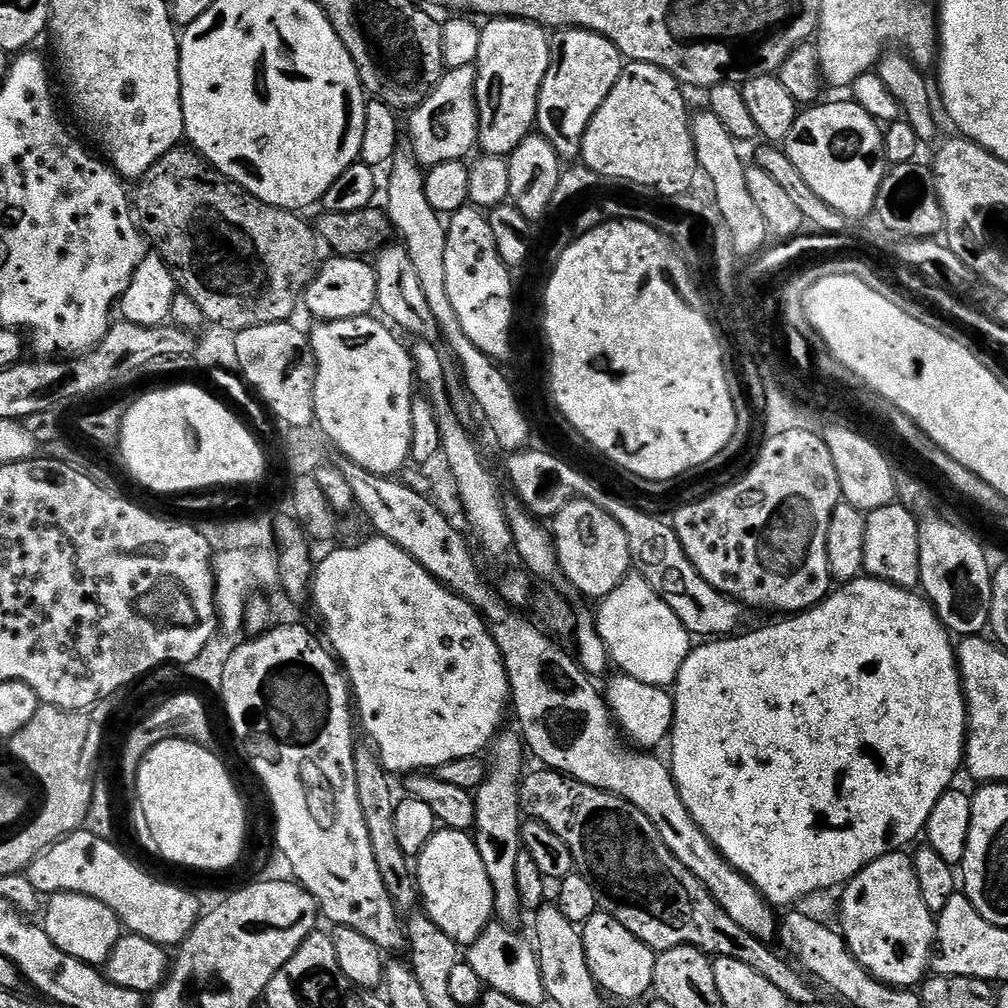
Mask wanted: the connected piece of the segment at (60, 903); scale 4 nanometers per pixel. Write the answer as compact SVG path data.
M58 892L47 901L43 909L42 927L46 935L66 954L78 958L84 964L100 966L108 959L122 935L120 919L102 902L77 892Z

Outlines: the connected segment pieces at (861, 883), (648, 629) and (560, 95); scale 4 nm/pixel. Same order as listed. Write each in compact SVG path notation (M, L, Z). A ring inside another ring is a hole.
M897 850L870 862L870 866L843 885L843 892L838 928L854 958L882 983L915 989L930 968L936 920L922 899L922 890L918 890L918 874L911 855Z
M629 574L611 594L599 601L594 615L598 634L606 646L611 663L623 675L638 678L650 686L671 689L694 647L694 638L678 622L678 614L662 602L662 598L639 574Z
M584 28L553 31L548 45L550 66L546 70L546 78L542 78L535 127L539 135L554 146L556 153L568 161L580 156L586 126L590 126L590 118L598 114L598 106L606 102L606 94L614 90L614 82L618 82L626 61L614 42Z

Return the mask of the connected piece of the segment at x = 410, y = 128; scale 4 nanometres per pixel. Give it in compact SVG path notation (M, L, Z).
M473 65L449 68L433 86L432 93L406 120L406 140L416 161L425 169L451 160L464 160L471 148L477 147L476 70Z

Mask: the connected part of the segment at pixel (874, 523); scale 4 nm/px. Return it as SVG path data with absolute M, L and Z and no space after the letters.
M897 502L867 513L864 572L871 579L885 580L899 588L915 589L920 583L918 562L919 524L917 513Z

